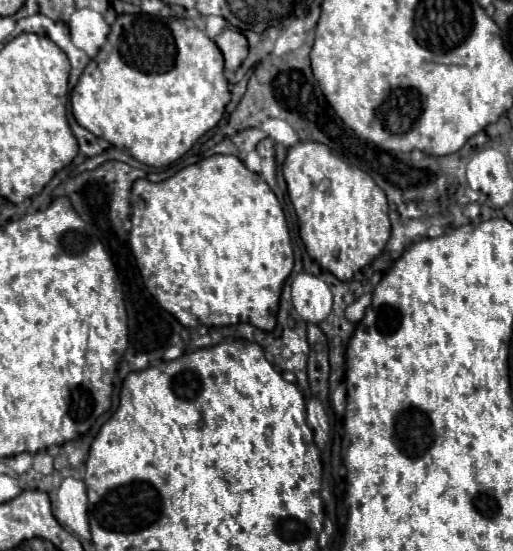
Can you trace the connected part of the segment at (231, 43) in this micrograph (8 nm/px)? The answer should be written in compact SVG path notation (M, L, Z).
M226 28L220 36L216 36L214 42L222 50L224 60L226 60L226 70L230 70L230 72L234 72L244 62L244 58L248 56L246 36L242 32L238 32L238 30Z

